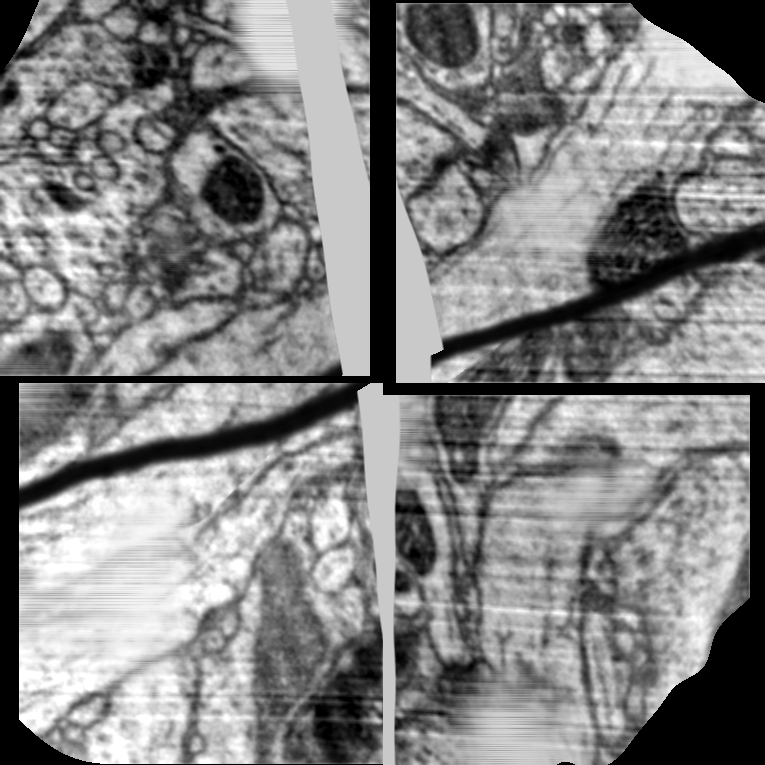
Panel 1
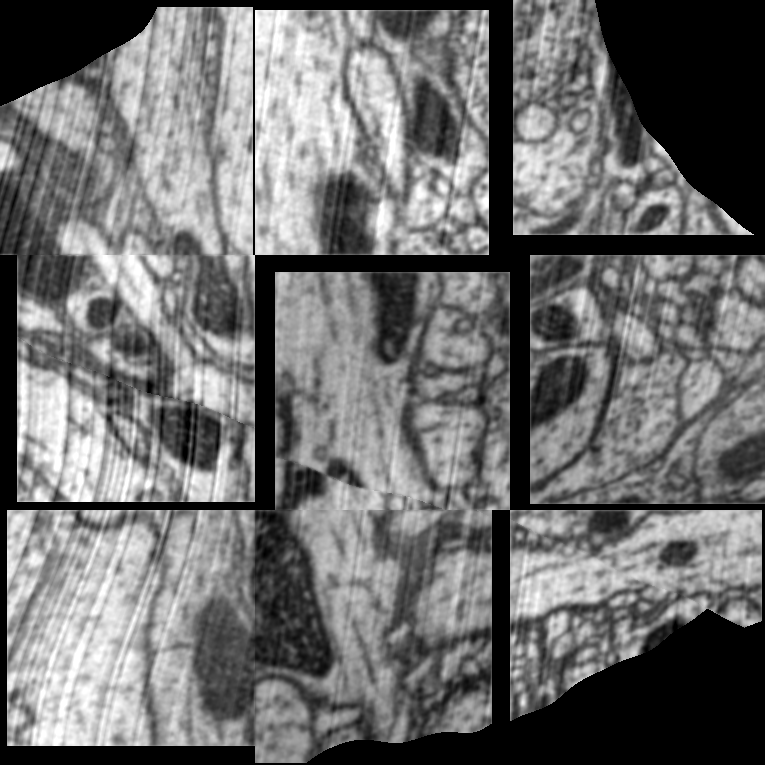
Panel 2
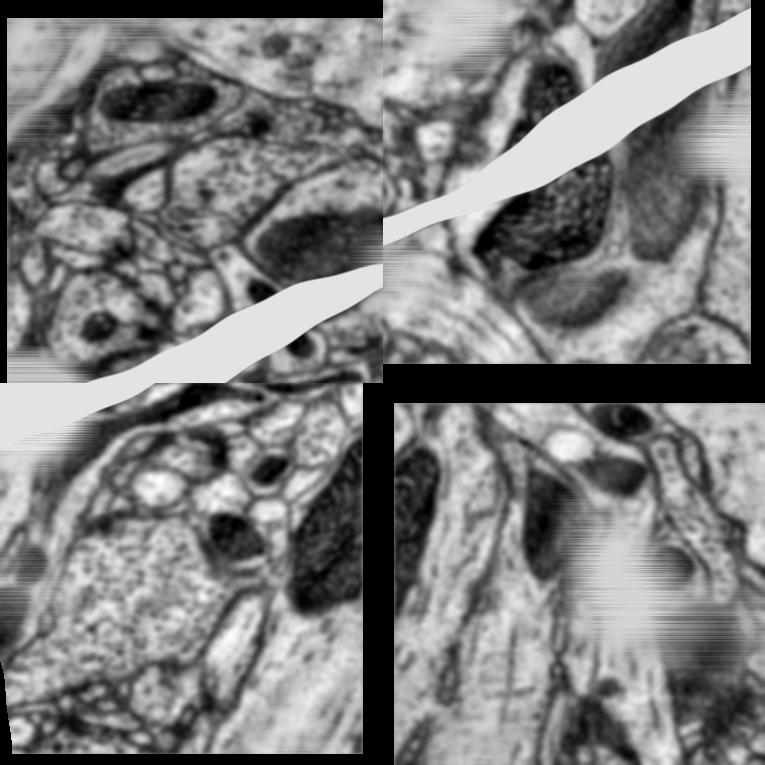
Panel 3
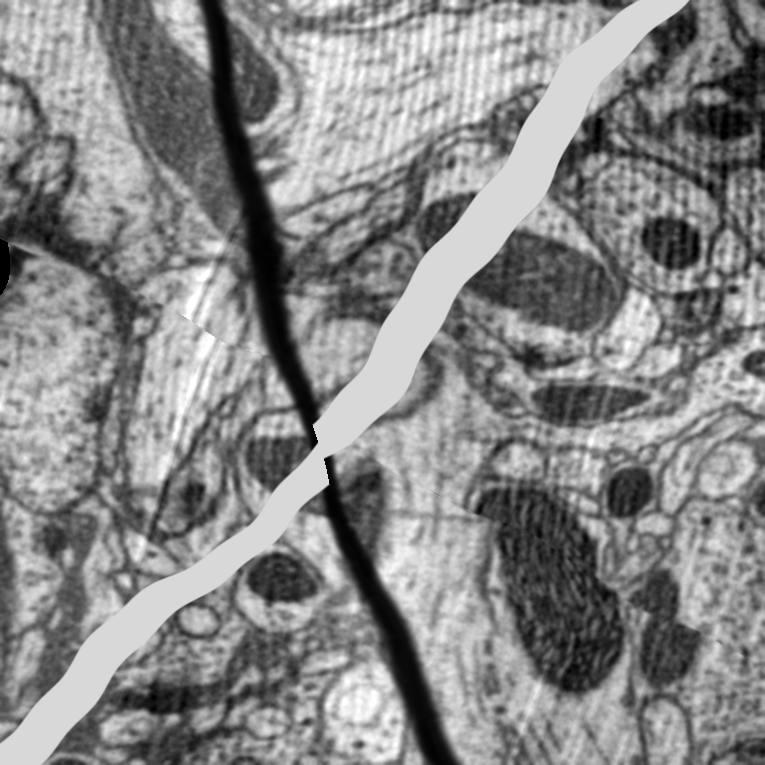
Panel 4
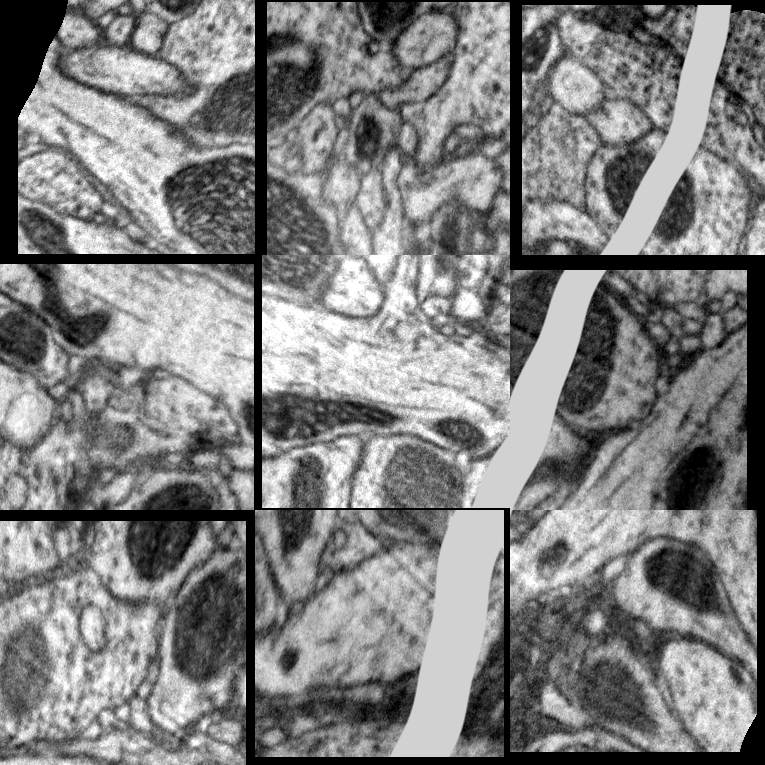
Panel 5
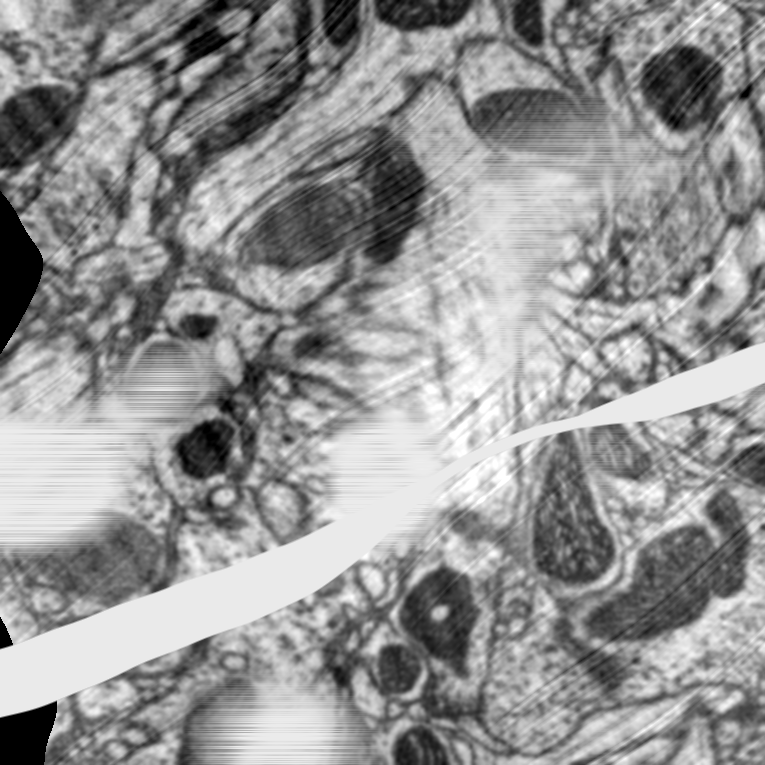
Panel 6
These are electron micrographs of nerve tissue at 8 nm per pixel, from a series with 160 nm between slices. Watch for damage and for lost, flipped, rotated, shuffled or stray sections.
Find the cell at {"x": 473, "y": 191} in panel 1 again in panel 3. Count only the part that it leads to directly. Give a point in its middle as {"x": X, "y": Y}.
{"x": 422, "y": 293}

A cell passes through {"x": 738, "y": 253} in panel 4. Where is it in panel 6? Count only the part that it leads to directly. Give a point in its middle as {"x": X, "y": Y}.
{"x": 736, "y": 143}

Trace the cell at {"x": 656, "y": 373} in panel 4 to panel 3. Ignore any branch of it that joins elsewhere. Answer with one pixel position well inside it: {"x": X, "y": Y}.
{"x": 205, "y": 305}

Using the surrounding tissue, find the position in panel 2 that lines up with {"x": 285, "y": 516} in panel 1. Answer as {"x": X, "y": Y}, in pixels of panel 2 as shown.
{"x": 173, "y": 245}

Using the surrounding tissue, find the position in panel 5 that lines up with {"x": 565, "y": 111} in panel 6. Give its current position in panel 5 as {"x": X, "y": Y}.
{"x": 603, "y": 322}

